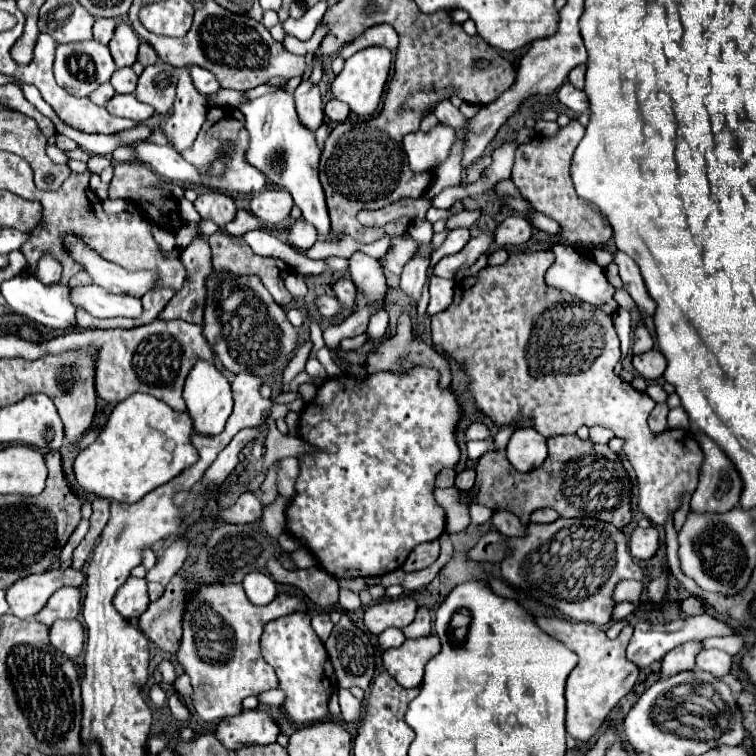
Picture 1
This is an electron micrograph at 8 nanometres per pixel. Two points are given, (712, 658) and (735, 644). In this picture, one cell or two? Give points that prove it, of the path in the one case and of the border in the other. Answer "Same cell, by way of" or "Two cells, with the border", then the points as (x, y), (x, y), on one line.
Two cells, with the border (703, 648), (716, 648), (725, 651), (730, 655), (733, 655), (735, 658)

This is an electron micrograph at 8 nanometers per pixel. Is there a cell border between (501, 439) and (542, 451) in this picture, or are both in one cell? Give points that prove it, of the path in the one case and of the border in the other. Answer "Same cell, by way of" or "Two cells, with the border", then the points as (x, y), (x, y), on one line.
Two cells, with the border (504, 451), (505, 448), (508, 446), (509, 440), (512, 438), (512, 435), (520, 428), (520, 425)

